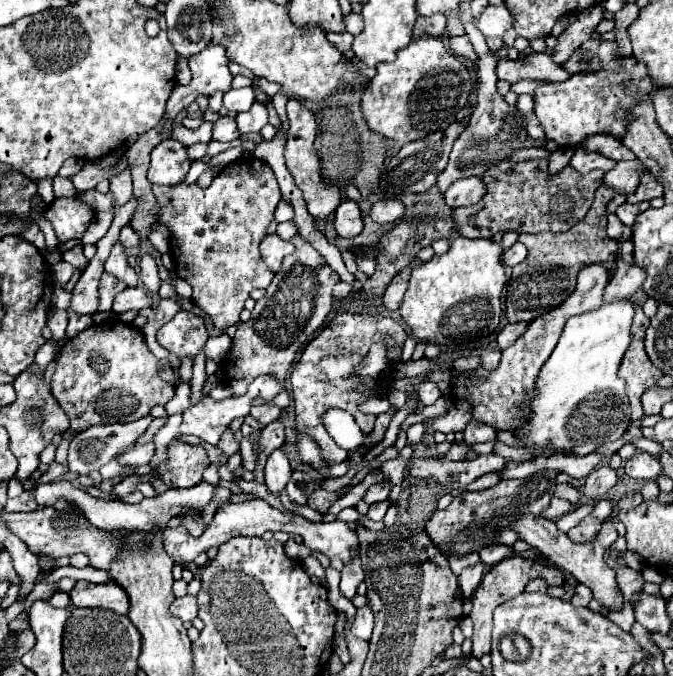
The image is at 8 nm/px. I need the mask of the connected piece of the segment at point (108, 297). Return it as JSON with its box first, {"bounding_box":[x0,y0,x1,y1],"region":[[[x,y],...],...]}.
{"bounding_box":[99,273,127,311],"region":[[[103,273],[101,281],[99,281],[99,299],[101,299],[101,307],[99,311],[111,311],[111,303],[115,299],[117,293],[121,293],[127,285],[123,281],[119,281],[117,277],[113,277],[111,273]]]}

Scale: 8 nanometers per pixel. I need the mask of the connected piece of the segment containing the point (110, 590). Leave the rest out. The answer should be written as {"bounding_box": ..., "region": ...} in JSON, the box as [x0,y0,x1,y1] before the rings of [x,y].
{"bounding_box":[69,581,129,615],"region":[[[77,581],[69,597],[75,607],[103,607],[121,615],[129,613],[129,597],[125,589],[119,587],[115,581],[107,581],[101,585]]]}

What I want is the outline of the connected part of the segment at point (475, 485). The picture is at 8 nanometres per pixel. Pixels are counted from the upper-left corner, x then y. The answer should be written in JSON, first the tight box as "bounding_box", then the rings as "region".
{"bounding_box":[465,473,499,491],"region":[[[487,473],[487,475],[481,475],[477,477],[473,483],[469,483],[465,487],[465,491],[481,491],[481,489],[487,489],[487,487],[493,487],[499,483],[499,473]]]}

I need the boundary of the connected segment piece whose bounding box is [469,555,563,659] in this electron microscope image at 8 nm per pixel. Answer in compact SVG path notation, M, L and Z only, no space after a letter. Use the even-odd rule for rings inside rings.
M515 555L501 560L497 565L493 565L491 571L483 577L481 585L477 587L477 593L473 593L473 609L471 609L471 615L469 615L473 619L473 625L475 625L475 631L473 631L473 637L471 637L473 639L473 657L481 659L491 649L491 613L493 613L493 609L497 605L521 595L527 583L533 581L533 579L545 579L545 583L550 587L562 586L563 571L555 569L555 567L549 567L549 565L543 565L539 560Z

